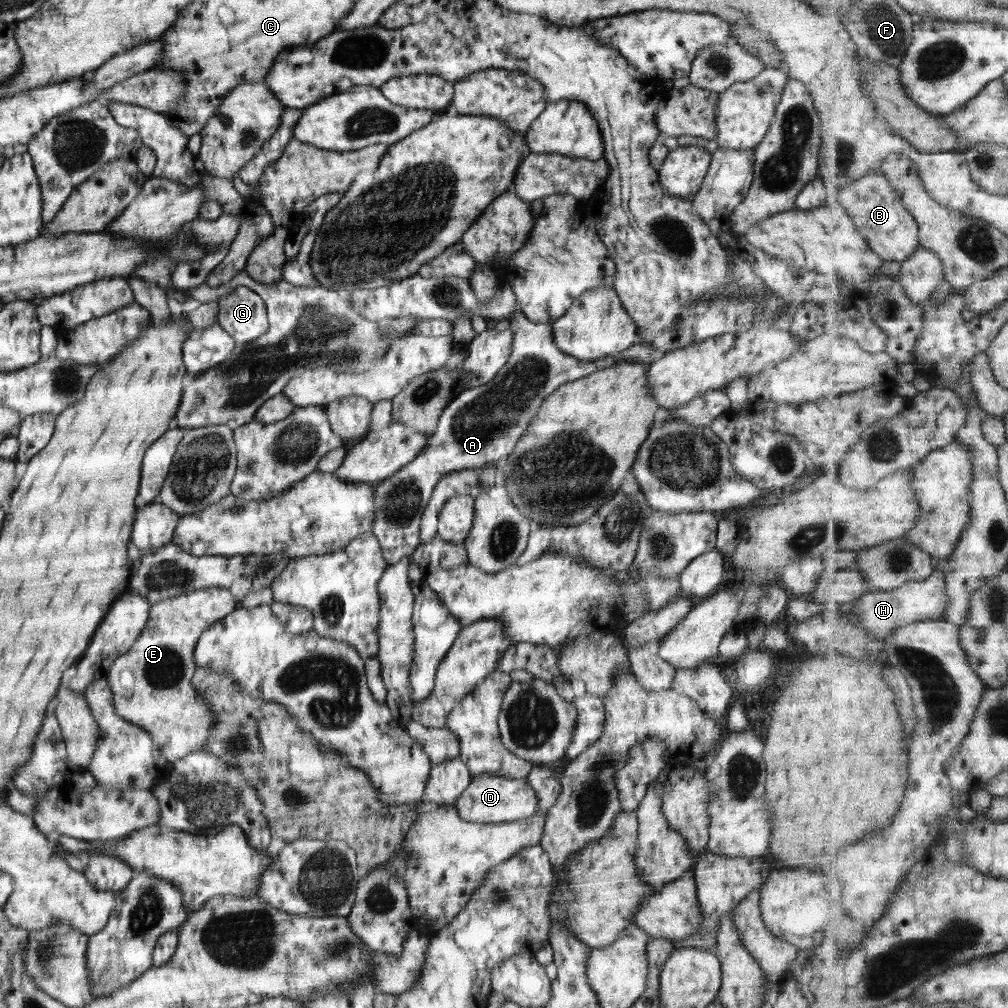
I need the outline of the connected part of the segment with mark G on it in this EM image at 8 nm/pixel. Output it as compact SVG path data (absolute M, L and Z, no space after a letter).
M237 286L217 300L217 323L235 346L252 343L267 332L267 311L263 300L246 287Z

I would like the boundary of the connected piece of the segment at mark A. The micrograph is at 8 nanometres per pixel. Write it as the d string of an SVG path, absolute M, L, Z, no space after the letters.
M515 310L508 315L505 325L512 336L511 350L505 364L489 382L456 392L437 417L436 427L414 459L374 487L374 521L368 534L375 537L388 565L407 559L418 546L420 514L436 482L451 471L482 468L490 462L495 462L495 465L502 462L522 437L541 402L559 385L603 370L619 360L651 364L661 356L653 345L638 343L614 356L580 361L555 347L551 324L529 322L520 310Z

